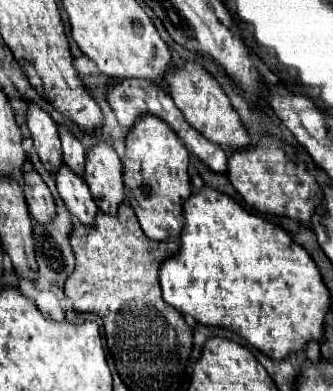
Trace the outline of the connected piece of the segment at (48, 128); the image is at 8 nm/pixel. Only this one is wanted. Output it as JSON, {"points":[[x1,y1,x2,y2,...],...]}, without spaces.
{"points":[[28,102,26,124,28,124,28,130,30,130,32,140,34,140,34,148,40,156,44,168,50,174,56,174,56,170,62,166,62,150,60,150,56,122,38,104]]}

